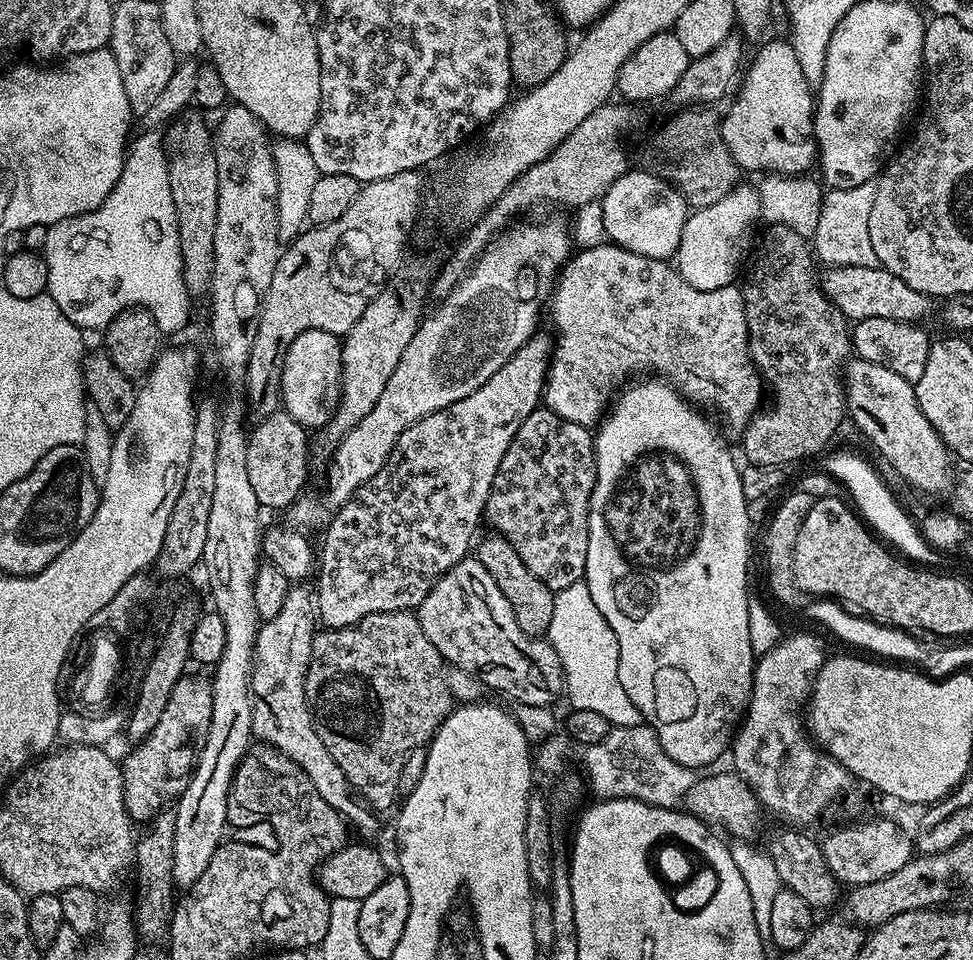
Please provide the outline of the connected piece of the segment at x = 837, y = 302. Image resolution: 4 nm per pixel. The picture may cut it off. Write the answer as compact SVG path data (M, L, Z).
M842 266L829 267L825 276L819 277L818 283L828 296L828 301L845 316L849 322L862 318L894 318L909 322L919 321L919 316L928 312L930 297L914 290L914 286L906 286L902 278L890 274L890 270L882 267Z

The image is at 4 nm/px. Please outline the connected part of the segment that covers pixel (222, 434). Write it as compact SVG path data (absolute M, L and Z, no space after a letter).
M243 399L232 400L228 405L223 405L220 408L220 425L218 426L218 454L216 454L216 463L214 469L214 503L210 505L210 522L206 522L206 546L202 557L202 569L208 575L208 588L212 591L211 607L222 618L222 622L226 626L226 650L222 650L222 658L215 664L213 676L210 676L212 685L212 717L210 718L210 730L206 734L204 743L200 746L200 751L196 758L196 766L192 769L192 777L186 786L186 790L180 795L180 799L174 804L174 870L172 871L172 882L177 889L186 890L194 882L198 882L198 878L202 874L202 870L206 870L206 866L210 866L210 858L214 858L214 850L220 847L225 839L224 828L228 824L228 792L232 789L232 777L236 774L236 768L244 759L245 752L248 751L253 743L252 735L252 709L254 707L254 697L252 694L252 666L254 663L254 653L256 651L256 635L260 632L262 623L258 610L254 606L254 578L256 571L259 570L262 563L262 527L260 528L260 515L262 509L258 498L254 498L254 490L250 487L250 477L246 471L246 446L248 445L248 432L244 428L244 408L246 412L246 404Z

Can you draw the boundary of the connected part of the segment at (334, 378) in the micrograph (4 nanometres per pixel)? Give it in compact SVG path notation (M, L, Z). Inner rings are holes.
M306 330L290 342L282 362L280 402L283 411L306 430L319 430L335 414L340 401L341 337L326 330Z

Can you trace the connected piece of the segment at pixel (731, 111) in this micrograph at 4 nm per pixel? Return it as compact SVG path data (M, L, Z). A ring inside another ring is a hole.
M765 39L759 45L760 49L756 52L756 57L752 60L752 65L747 65L746 71L742 76L742 83L739 85L740 97L733 102L728 108L728 113L723 113L720 121L720 133L730 154L732 161L736 163L737 169L744 170L749 168L752 172L760 172L759 174L779 174L781 176L799 176L801 174L808 174L813 171L814 165L818 160L818 153L816 151L816 136L812 132L812 117L814 115L814 88L813 85L806 82L806 74L802 74L802 65L799 64L798 58L794 55L791 43L787 39L784 40L768 40Z

